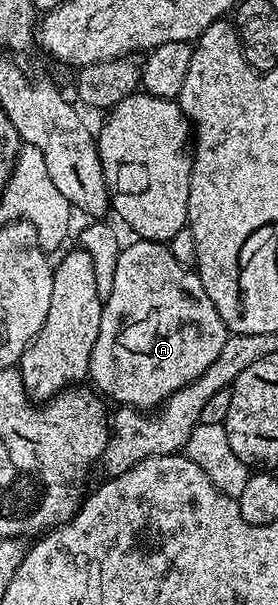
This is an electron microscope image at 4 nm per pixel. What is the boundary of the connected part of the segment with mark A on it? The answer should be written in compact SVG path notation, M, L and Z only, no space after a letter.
M134 240L131 246L123 245L118 251L116 276L112 276L112 288L102 304L100 336L96 336L96 348L92 348L88 378L111 403L114 401L114 404L150 412L161 406L164 399L172 396L172 392L200 376L200 372L216 360L227 337L226 326L212 300L208 300L208 292L204 292L204 284L197 273L191 267L180 264L180 260L172 256L169 245Z

